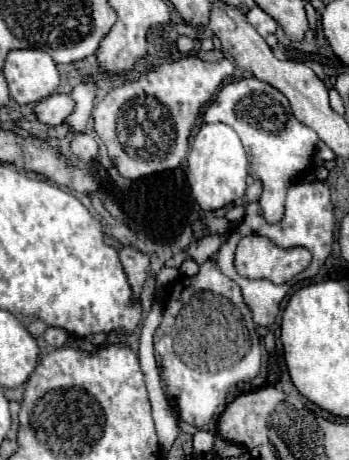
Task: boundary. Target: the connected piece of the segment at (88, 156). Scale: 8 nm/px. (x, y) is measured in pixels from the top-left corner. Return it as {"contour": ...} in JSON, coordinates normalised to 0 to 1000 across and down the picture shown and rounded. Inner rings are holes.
{"contour":[[[221,289],[209,302],[203,302],[203,328],[244,354],[266,354],[278,346],[278,333],[284,333],[284,315],[278,307],[266,302],[266,293],[249,293],[249,289]]]}

